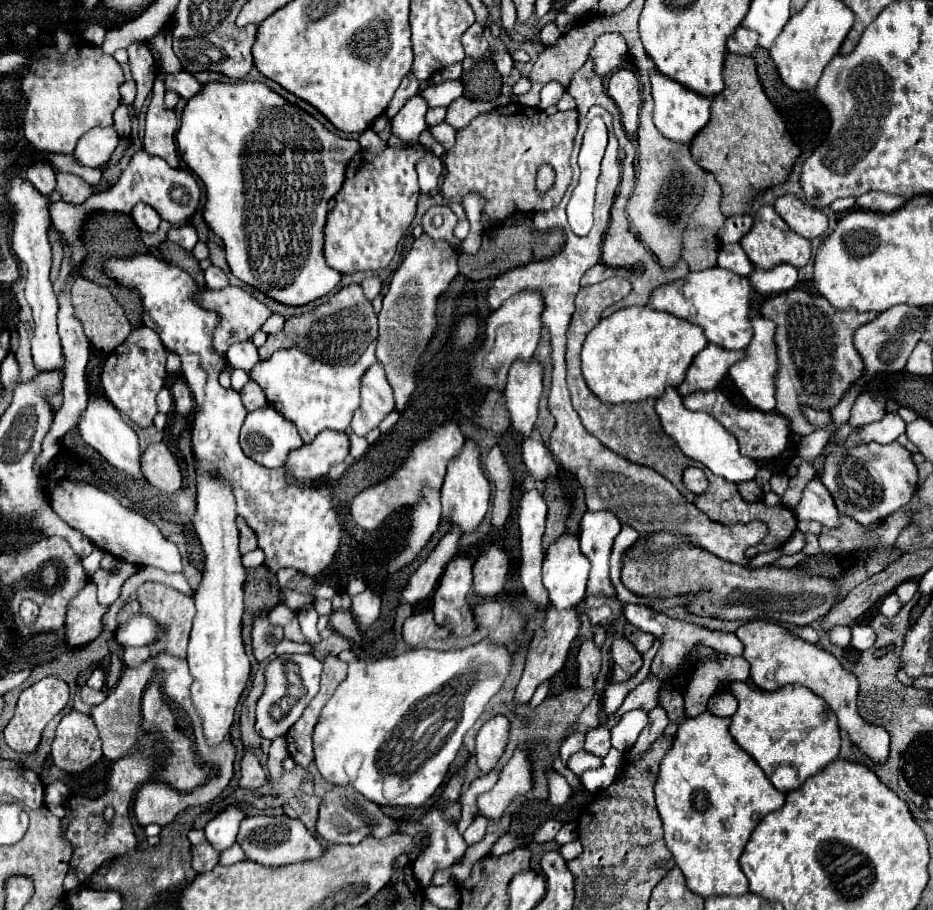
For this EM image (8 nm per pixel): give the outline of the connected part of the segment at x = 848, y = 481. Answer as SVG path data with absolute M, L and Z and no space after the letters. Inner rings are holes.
M841 423L839 427L833 429L825 449L827 449L827 457L823 461L823 471L821 471L821 483L829 489L835 507L839 509L841 515L849 515L851 519L855 519L861 525L871 525L877 519L883 519L891 513L895 513L899 507L907 505L915 485L917 485L917 467L911 461L911 455L905 447L901 447L897 441L893 441L891 445L881 445L881 443L861 443L855 447L845 447L843 441L847 441L847 437L857 431L857 427L849 427L849 423ZM863 467L867 469L867 473L875 479L875 483L879 487L871 487L863 499Z

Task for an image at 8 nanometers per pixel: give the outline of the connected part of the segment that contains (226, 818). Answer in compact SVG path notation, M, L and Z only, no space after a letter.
M227 807L223 813L219 813L213 821L207 823L205 835L207 835L207 841L213 845L213 849L221 853L235 843L235 835L243 817L245 815L239 807Z

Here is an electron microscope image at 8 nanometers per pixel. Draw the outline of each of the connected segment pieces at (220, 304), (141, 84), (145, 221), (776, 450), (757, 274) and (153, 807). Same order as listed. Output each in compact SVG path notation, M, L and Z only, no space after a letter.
M225 287L221 291L215 291L215 289L207 289L201 297L199 297L199 303L205 307L205 309L211 309L211 311L217 311L219 315L223 315L223 321L219 323L219 327L215 329L215 339L213 339L213 347L217 347L219 353L225 353L233 343L237 341L247 341L255 331L259 331L263 327L263 323L273 315L273 311L261 303L259 299L255 299L251 293L243 291L241 287Z
M135 41L127 47L129 53L129 67L133 73L133 79L137 81L137 97L133 103L135 108L135 117L145 103L145 97L151 93L153 89L153 81L155 81L155 59L149 51L149 47L145 45L145 41Z
M145 203L135 205L133 211L131 211L131 217L133 217L135 223L141 227L141 231L149 231L149 233L157 231L157 227L159 227L159 223L161 223L159 213L157 213L153 207L145 205Z
M699 391L695 395L687 395L687 399L683 399L683 403L691 411L711 413L729 433L733 433L737 437L741 455L745 455L745 457L751 457L755 461L771 459L771 457L777 457L787 447L789 423L779 413L763 413L759 409L735 409L727 401L727 397L723 393L719 393L719 391L707 391L707 393Z
M779 263L771 269L753 269L749 275L753 289L761 295L783 293L795 287L797 269L791 263Z
M229 741L229 769L223 769L221 777L211 777L207 781L207 785L201 785L201 787L195 787L193 793L179 793L177 789L173 789L171 785L165 785L165 783L159 783L159 781L149 781L145 783L139 791L137 791L137 797L135 797L135 817L141 825L149 825L149 823L157 823L157 825L167 825L171 823L179 813L183 813L185 809L189 807L197 807L197 805L203 805L203 803L209 803L213 801L215 797L221 795L221 791L227 787L227 783L231 781L233 777L233 761L235 761L235 747L231 745Z

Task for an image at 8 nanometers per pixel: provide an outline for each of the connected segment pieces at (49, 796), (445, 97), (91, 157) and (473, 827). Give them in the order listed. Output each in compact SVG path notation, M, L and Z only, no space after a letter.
M55 781L55 783L51 783L51 785L45 787L45 805L47 807L51 807L51 805L53 807L63 805L69 799L69 795L71 795L71 789L65 783Z
M443 81L439 85L429 85L423 89L429 107L449 107L457 97L463 95L461 81Z
M113 127L95 129L83 135L75 147L75 159L87 167L103 167L119 147L119 135Z
M473 819L473 823L463 833L463 839L467 845L473 845L479 843L485 833L487 833L487 819Z

